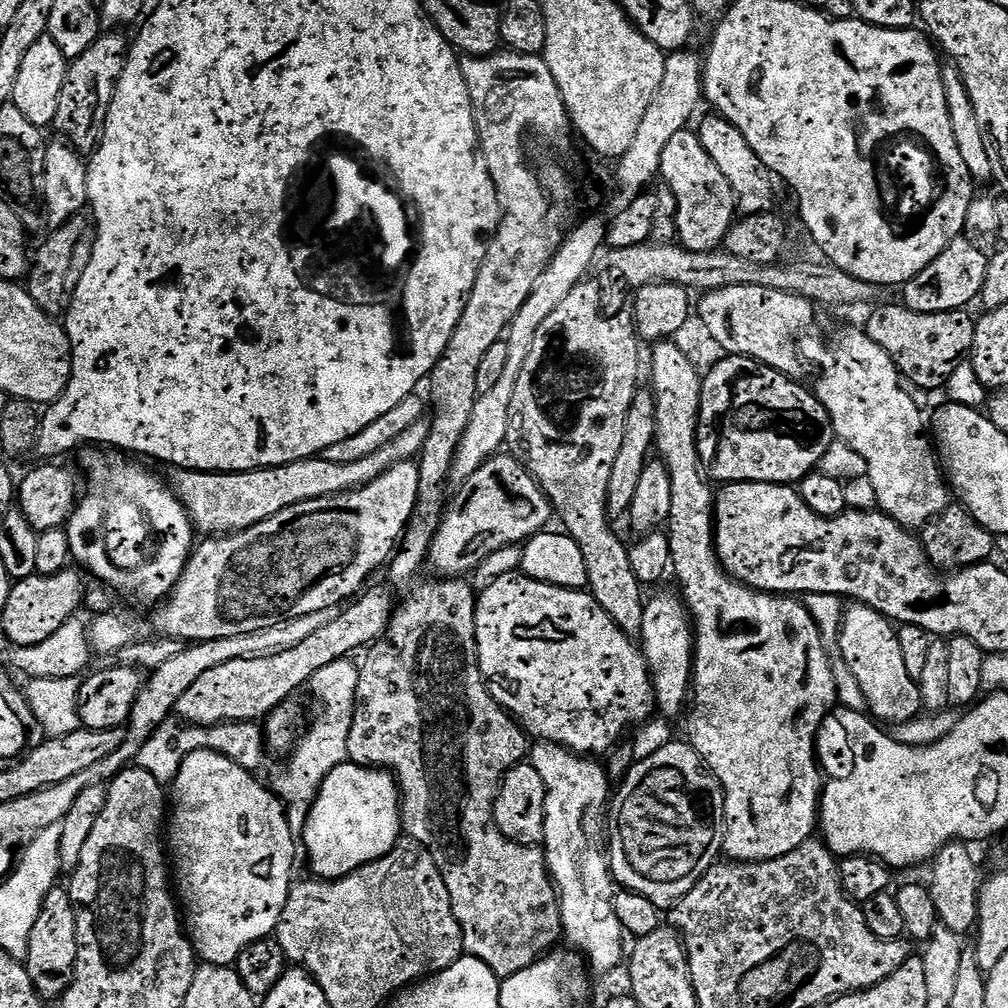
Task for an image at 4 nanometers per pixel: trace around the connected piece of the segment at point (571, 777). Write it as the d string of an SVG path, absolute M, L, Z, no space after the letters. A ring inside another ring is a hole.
M540 742L540 743L537 743L537 745L538 745L538 746L537 746L537 748L536 748L536 745L535 745L535 747L533 747L533 748L532 748L532 749L531 749L531 752L530 752L530 763L532 763L532 764L533 764L533 765L534 765L534 766L535 766L535 767L536 767L536 769L537 769L537 770L539 770L539 771L540 771L540 773L541 773L541 774L542 774L542 778L543 778L543 779L544 779L544 784L545 784L545 785L546 785L546 786L547 786L547 788L548 788L548 801L547 801L547 802L546 802L546 810L547 810L547 811L548 811L548 821L547 821L547 823L546 823L546 824L545 824L545 828L544 828L544 838L543 838L543 843L544 843L544 844L545 844L545 845L547 845L547 844L548 844L548 848L547 848L547 847L546 847L546 859L547 859L547 862L548 862L548 866L549 866L549 868L551 868L551 869L552 869L552 878L553 878L553 881L554 881L554 883L555 883L555 885L556 885L556 890L557 890L557 893L558 893L558 895L559 895L559 898L560 898L560 913L561 913L561 914L562 914L562 918L563 918L563 919L564 919L564 931L563 931L563 935L564 935L564 936L565 936L565 937L566 937L566 940L569 940L569 942L570 942L570 943L572 943L572 944L573 944L573 945L572 945L572 944L569 944L569 945L571 945L571 947L572 947L572 948L573 948L573 949L576 949L576 950L581 950L581 949L580 949L580 948L582 948L582 949L583 949L583 950L584 950L584 952L585 952L585 953L584 953L584 952L583 952L583 955L584 955L584 956L585 956L585 957L586 957L586 960L587 960L587 956L586 956L586 955L588 955L588 960L589 960L589 961L588 961L588 960L587 960L587 963L588 963L588 964L589 964L589 965L590 965L590 968L591 968L591 964L590 964L590 963L592 963L592 968L593 968L593 970L594 970L594 971L596 971L596 972L612 972L612 971L614 971L614 970L615 970L615 968L616 968L616 967L618 967L618 966L619 966L619 964L620 964L620 959L622 959L622 958L623 958L623 956L624 956L624 938L625 938L625 939L626 939L626 931L625 931L625 929L624 929L624 926L623 926L623 924L622 924L622 922L620 922L620 921L619 921L619 918L618 918L618 917L616 917L616 906L615 906L615 903L614 903L614 881L613 881L613 878L612 878L612 870L611 870L611 867L610 867L610 856L609 856L609 853L608 853L608 852L607 852L607 851L606 851L606 832L605 832L605 836L604 836L604 815L606 815L606 814L607 814L607 815L609 815L609 812L610 812L610 793L609 793L609 794L608 794L608 780L609 780L609 781L610 781L610 776L609 776L609 773L608 773L608 772L607 772L607 771L606 771L606 768L605 768L605 765L604 765L604 764L603 764L603 766L602 766L602 765L600 765L600 764L599 764L599 762L598 762L598 761L596 761L596 760L599 760L599 759L596 759L596 758L585 758L585 757L584 757L584 756L583 756L583 755L580 755L580 754L577 754L577 753L574 753L574 752L570 752L570 751L568 751L568 749L566 749L566 748L564 748L564 747L562 747L562 745L560 745L560 744L549 744L549 743L547 743L547 742Z

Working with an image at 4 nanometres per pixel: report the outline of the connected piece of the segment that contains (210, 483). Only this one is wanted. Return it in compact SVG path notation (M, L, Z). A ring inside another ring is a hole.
M427 419L414 422L414 426L406 426L398 438L386 442L379 450L374 450L366 458L358 458L358 462L330 462L323 458L299 460L284 464L280 468L259 468L253 472L190 472L180 470L175 473L174 491L192 518L192 523L204 534L231 534L241 532L258 522L266 522L266 518L274 518L282 510L294 506L298 502L306 502L323 496L333 496L349 492L355 488L374 482L390 466L398 466L398 462L416 460L426 446L431 426Z

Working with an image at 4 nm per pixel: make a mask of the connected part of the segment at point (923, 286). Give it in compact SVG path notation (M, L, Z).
M964 239L949 242L946 250L942 250L942 254L938 254L938 258L934 258L926 270L903 285L902 303L905 308L915 312L959 312L967 309L967 304L985 291L989 257L984 256L983 250L974 241Z

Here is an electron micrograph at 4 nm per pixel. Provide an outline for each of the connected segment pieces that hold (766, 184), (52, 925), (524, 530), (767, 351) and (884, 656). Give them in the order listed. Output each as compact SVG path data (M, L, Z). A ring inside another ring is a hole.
M722 114L703 115L701 126L696 131L702 146L714 164L724 173L735 192L737 211L741 215L763 214L773 209L775 173L769 170L758 154L746 141L738 124Z
M54 886L44 897L38 922L31 932L28 944L26 967L32 980L33 989L39 996L59 998L71 987L75 980L76 966L79 964L79 913L71 893L64 887Z
M496 454L485 461L480 468L474 470L474 474L464 484L459 485L456 501L451 501L450 509L443 515L440 529L432 540L430 564L437 568L439 575L444 578L464 578L475 573L484 560L490 558L495 551L512 545L523 545L529 538L545 531L548 524L554 520L554 509L547 494L540 488L535 477L527 470L525 465L512 456ZM500 480L520 480L520 492L528 496L528 500L512 498Z
M764 286L722 287L718 291L701 295L699 299L696 304L697 317L700 316L707 332L724 350L722 352L725 355L751 357L775 373L781 373L794 380L801 377L802 364L794 342L814 322L817 309L811 300Z
M851 605L843 615L839 638L844 658L860 684L865 705L877 721L895 726L921 715L922 691L906 670L898 630L891 620L868 605Z

